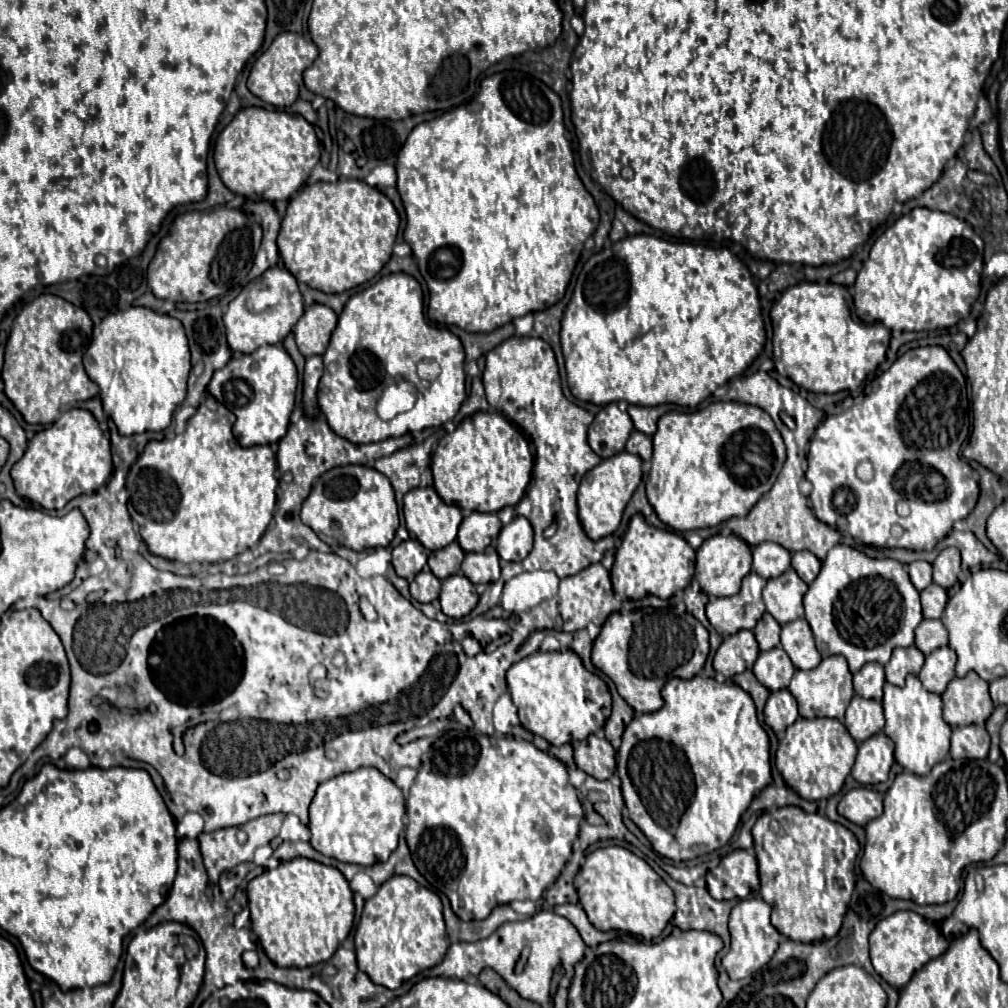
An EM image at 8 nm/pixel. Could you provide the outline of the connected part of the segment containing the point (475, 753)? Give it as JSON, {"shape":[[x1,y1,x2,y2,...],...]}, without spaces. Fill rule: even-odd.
{"shape":[[447,730,441,738,435,740,435,744,431,746,431,750,427,754,423,754,421,760,421,770,417,772,417,778,409,790,407,796,407,844,413,856,413,862,417,866,417,870,425,876,425,880,439,892,443,892,449,902,453,912,461,918,461,920,483,920,485,916,489,916,489,912,499,906,499,904,509,904,513,900,539,900,543,896,543,892,557,880,557,876,561,874,563,866,567,864,571,850,573,850,573,842,579,834,579,824,583,820,583,806,579,802,577,790,569,784,569,774,565,764,547,754,537,750,531,742,527,740,515,740,515,738,493,738,493,736,481,736,475,734,471,730]]}

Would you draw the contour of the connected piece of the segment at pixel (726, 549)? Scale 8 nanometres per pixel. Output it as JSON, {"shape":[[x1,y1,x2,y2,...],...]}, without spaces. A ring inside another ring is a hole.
{"shape":[[715,534,707,538,697,550,695,580,699,582,701,590,705,590,705,594,713,594,713,596,737,594,741,588,741,580,749,574,749,570,751,570,751,546,735,534,727,534,727,536]]}

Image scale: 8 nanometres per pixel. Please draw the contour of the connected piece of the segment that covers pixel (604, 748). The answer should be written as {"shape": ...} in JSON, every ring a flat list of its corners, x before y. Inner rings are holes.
{"shape":[[591,734,575,746,575,764,597,780,607,780,615,772,615,748,607,738]]}

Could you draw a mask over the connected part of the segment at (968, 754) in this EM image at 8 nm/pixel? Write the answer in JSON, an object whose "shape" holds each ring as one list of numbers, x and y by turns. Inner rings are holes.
{"shape":[[969,724,953,728,951,736,951,756,953,758,987,758,991,736,985,726]]}

